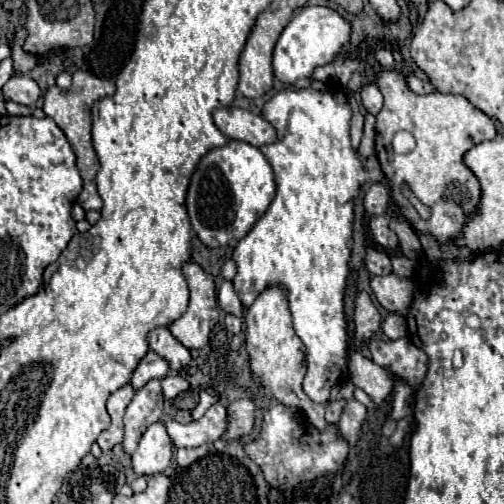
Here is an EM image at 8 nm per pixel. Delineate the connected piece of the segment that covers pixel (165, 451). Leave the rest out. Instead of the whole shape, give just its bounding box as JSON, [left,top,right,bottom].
[132,423,172,475]

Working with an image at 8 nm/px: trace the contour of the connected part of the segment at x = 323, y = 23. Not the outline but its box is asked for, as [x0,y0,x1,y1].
[272,7,350,85]

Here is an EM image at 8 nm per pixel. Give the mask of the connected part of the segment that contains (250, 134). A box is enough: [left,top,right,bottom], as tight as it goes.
[214,107,274,147]

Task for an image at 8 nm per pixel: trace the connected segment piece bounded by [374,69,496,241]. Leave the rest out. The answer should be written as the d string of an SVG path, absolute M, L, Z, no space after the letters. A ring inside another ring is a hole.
M384 69L376 73L374 85L384 95L384 107L376 115L376 157L392 185L394 199L402 205L402 213L414 229L430 233L440 241L456 237L466 223L466 215L478 207L478 181L462 163L462 155L470 147L496 137L494 121L462 95L416 95L406 83L404 69ZM402 129L410 131L416 139L414 151L406 155L392 151L392 137ZM404 189L412 191L414 197L432 209L432 219L418 215L404 195Z

